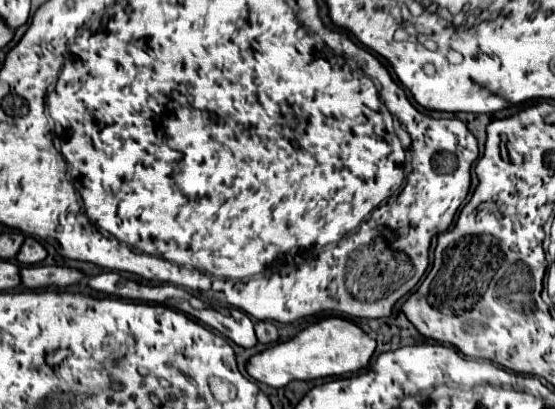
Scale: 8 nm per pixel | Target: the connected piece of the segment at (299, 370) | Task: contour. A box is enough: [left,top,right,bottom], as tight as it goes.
[247,317,375,387]

